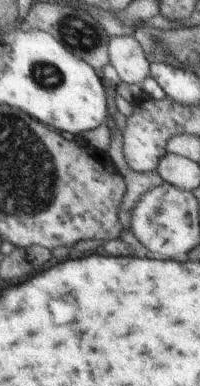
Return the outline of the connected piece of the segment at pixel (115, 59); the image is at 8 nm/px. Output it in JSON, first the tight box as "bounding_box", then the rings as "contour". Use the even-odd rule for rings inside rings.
{"bounding_box":[108,35,150,85],"contour":[[[133,35],[110,38],[108,48],[109,63],[117,70],[122,81],[142,85],[143,80],[150,76],[150,63]]]}

